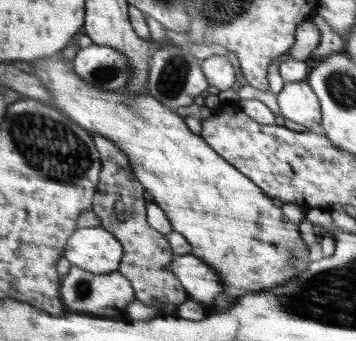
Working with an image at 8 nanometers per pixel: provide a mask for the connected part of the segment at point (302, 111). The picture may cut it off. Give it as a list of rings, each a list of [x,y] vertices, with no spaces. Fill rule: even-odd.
[[[306,81],[285,83],[277,93],[277,104],[282,117],[312,128],[322,122],[322,104],[319,96]]]

